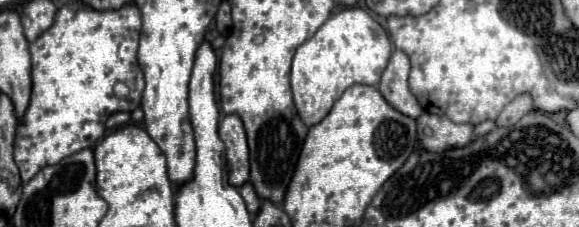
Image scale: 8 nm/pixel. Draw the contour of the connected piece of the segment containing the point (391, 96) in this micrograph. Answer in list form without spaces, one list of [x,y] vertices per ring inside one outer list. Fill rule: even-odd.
[[[396,49],[390,57],[388,67],[382,73],[378,91],[396,111],[416,119],[422,113],[422,107],[408,87],[408,73],[410,73],[410,59],[408,55]]]

